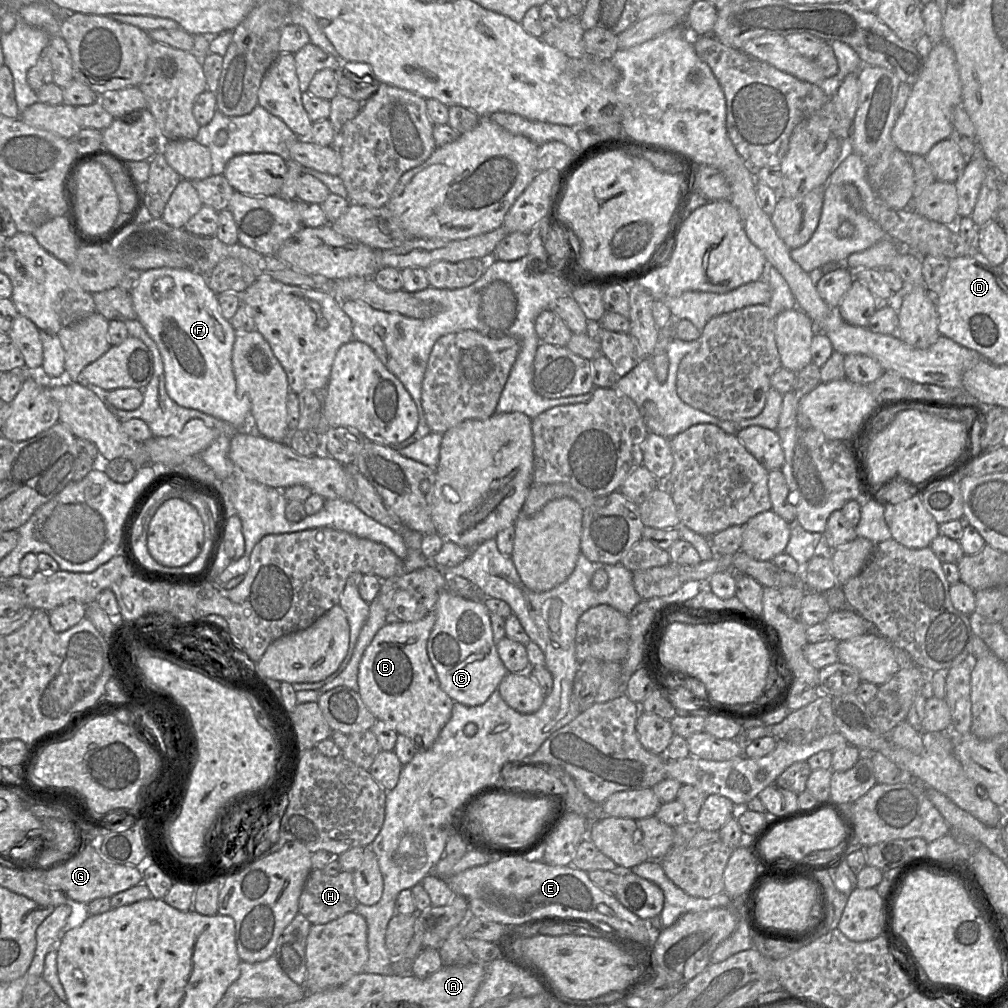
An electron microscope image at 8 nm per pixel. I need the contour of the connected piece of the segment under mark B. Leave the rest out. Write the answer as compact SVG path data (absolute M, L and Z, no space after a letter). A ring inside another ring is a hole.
M434 610L415 622L392 622L384 624L375 634L361 658L358 670L358 693L378 720L385 722L398 734L410 738L417 751L432 747L441 730L452 715L452 700L440 687L435 669L427 654L427 640L436 621Z

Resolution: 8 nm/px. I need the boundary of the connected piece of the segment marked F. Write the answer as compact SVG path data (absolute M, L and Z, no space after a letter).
M155 268L141 272L130 291L137 319L155 341L162 357L165 388L178 405L199 410L224 421L235 430L251 429L251 402L236 384L232 367L232 350L236 330L221 314L218 295L209 287L207 278L189 268Z

